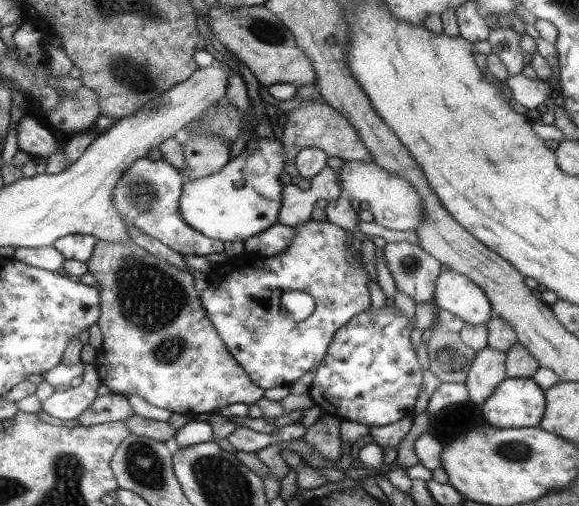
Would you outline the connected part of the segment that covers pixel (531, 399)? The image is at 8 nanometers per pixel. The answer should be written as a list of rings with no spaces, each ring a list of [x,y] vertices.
[[[507,377],[480,406],[490,426],[539,427],[545,414],[545,394],[532,378]]]

